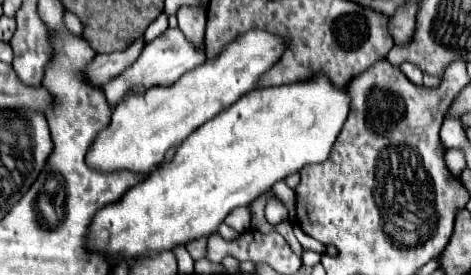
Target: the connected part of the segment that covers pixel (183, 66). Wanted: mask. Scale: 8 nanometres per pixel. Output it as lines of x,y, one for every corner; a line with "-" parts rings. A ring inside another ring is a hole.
167,28
161,36
157,36
149,44
145,44
145,48
143,48
141,56
135,60
135,64
131,64
119,76
115,76
107,84
103,84
101,90
105,92
105,98
111,104
117,104
119,98
127,96
127,92
145,92
151,86
173,84
187,70
191,70
191,68
195,68
195,66
199,66
203,62
205,62
205,50
203,48
197,50
191,42
187,42
185,36
183,36
183,32
179,28

